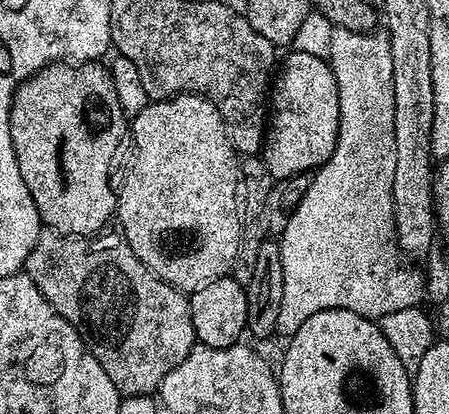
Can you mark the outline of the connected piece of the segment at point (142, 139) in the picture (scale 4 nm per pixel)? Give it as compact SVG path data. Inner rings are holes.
M174 94L171 98L151 100L148 101L145 108L141 108L141 112L137 112L130 119L129 142L135 145L135 159L132 160L131 167L128 168L127 175L123 178L123 187L120 185L117 190L117 222L119 218L120 227L118 226L118 229L129 244L129 248L133 248L137 260L141 260L141 264L145 264L149 272L153 272L171 286L176 286L188 296L194 294L196 290L205 288L205 284L213 284L213 280L228 277L232 273L231 265L234 264L239 250L241 251L243 236L241 162L227 135L221 112L217 112L215 105L199 94Z

